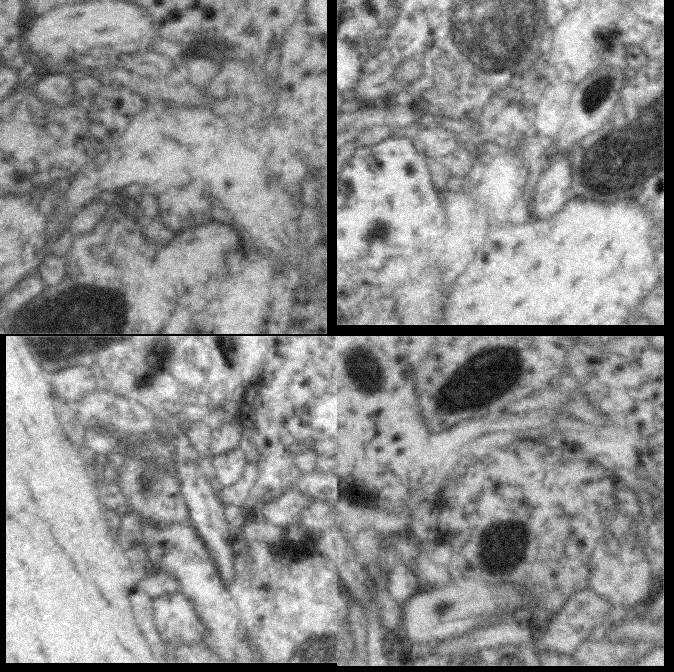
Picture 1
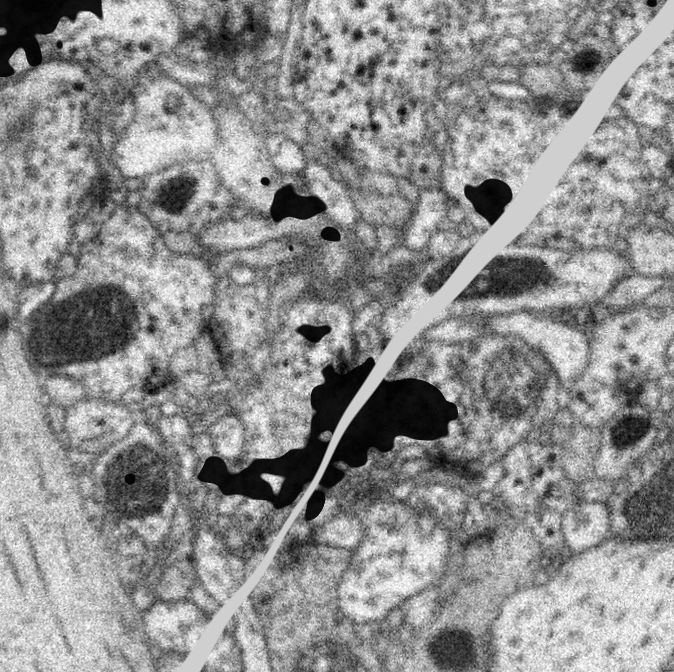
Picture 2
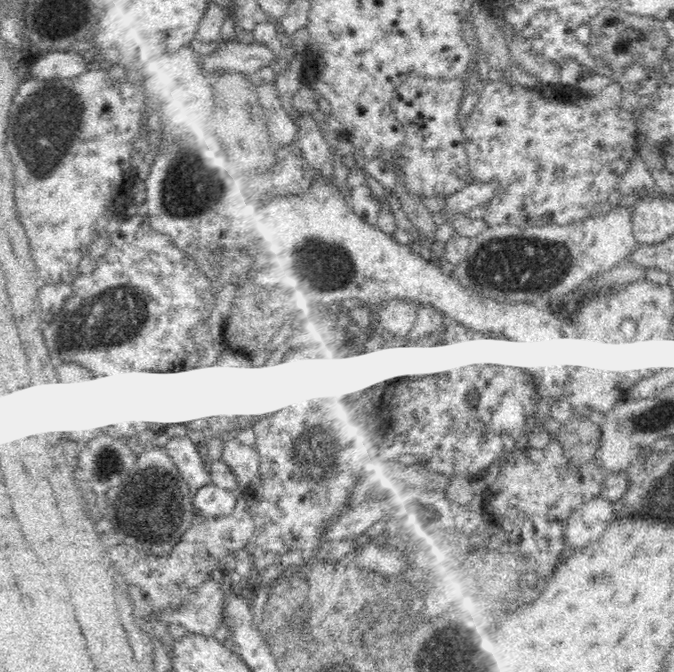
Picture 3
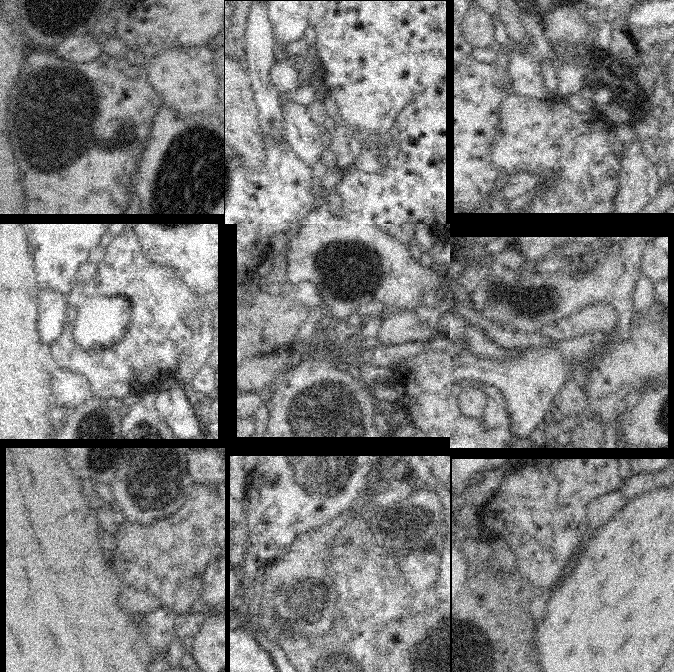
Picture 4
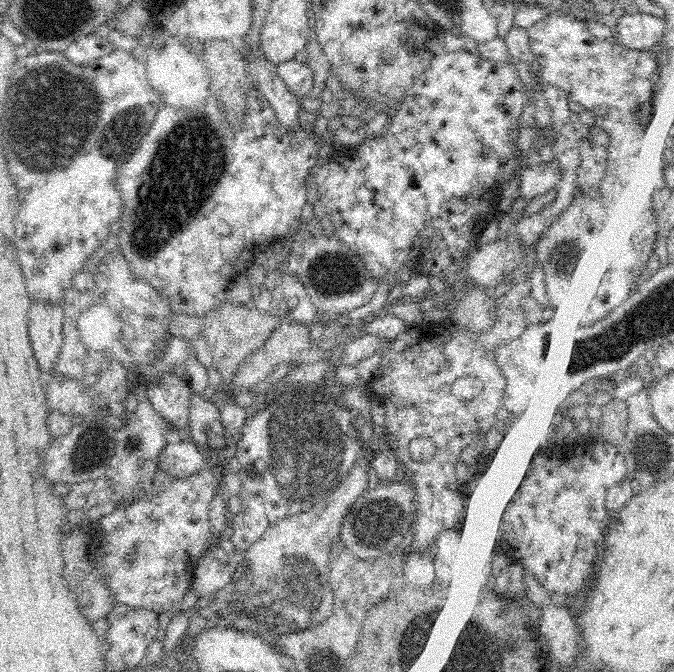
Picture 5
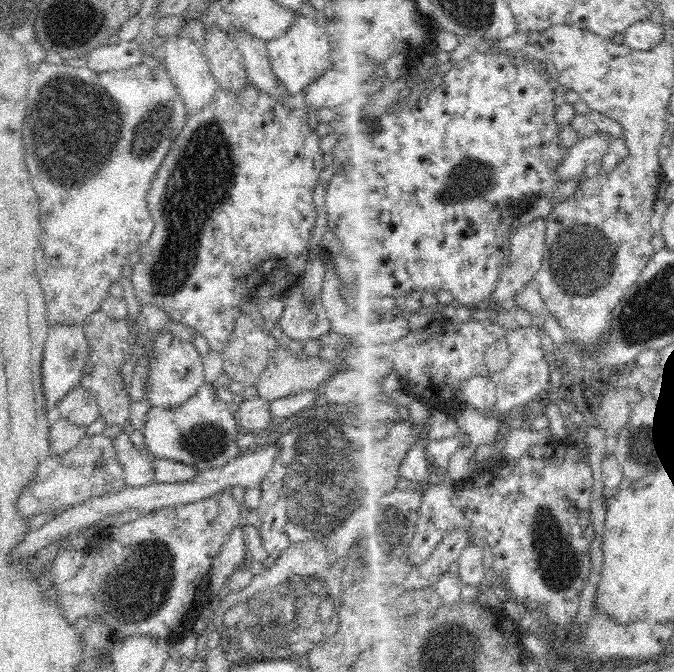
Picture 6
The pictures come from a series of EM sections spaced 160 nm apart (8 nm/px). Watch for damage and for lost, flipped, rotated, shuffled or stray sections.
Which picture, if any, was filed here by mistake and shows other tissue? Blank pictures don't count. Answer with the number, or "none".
none

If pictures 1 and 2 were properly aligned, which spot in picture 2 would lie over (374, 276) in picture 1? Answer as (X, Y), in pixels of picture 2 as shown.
(386, 624)

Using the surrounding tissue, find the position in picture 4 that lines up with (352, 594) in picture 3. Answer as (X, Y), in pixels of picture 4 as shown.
(353, 582)

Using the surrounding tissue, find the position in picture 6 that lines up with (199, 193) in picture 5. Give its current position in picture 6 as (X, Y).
(214, 207)

